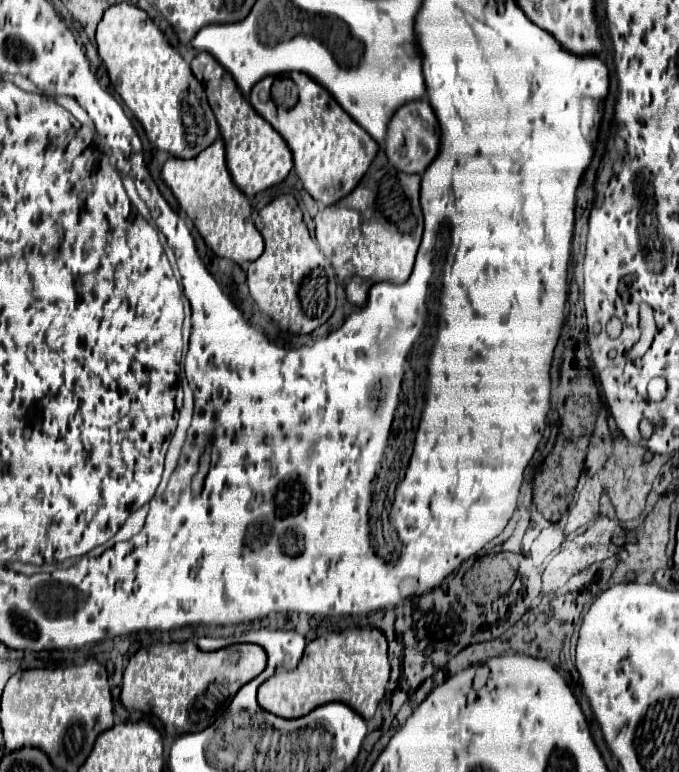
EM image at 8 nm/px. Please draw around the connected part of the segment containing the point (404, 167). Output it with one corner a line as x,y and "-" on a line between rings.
420,99
420,101
402,105
400,111
396,111
396,115
392,117
392,121
388,125
388,135
386,135
388,161
404,173
422,175
428,169
428,165
432,163
432,159
438,155
438,149
440,149
440,123
434,115
430,101

